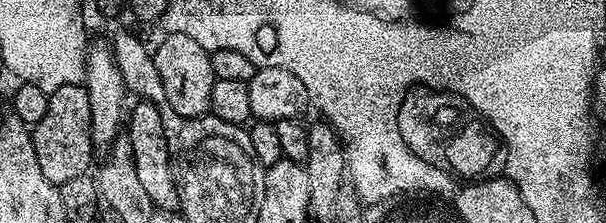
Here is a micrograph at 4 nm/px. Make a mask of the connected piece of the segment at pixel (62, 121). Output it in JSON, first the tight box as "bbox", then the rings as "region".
{"bbox":[31,85,91,186],"region":[[[86,85],[62,86],[49,95],[49,108],[45,116],[33,128],[31,135],[33,148],[37,152],[37,164],[45,172],[45,180],[54,186],[65,184],[75,176],[81,176],[91,170],[91,113]]]}

